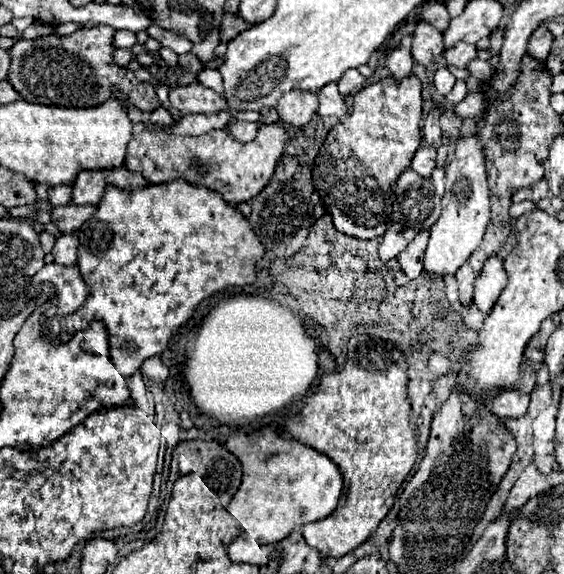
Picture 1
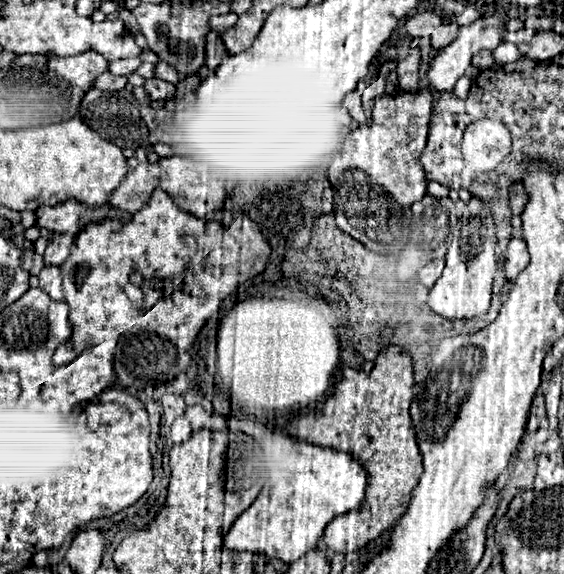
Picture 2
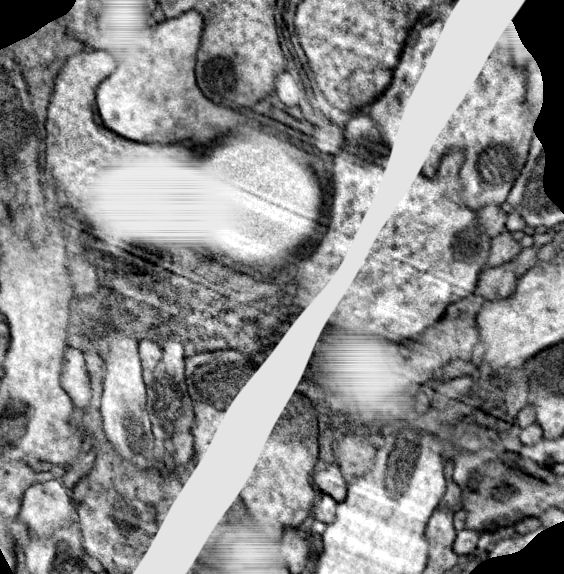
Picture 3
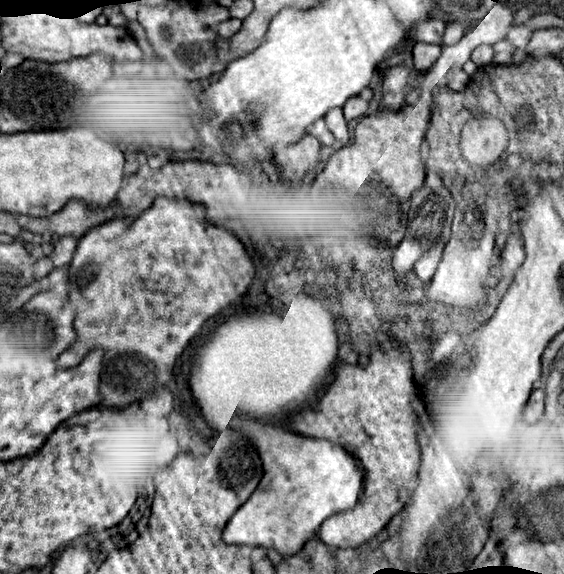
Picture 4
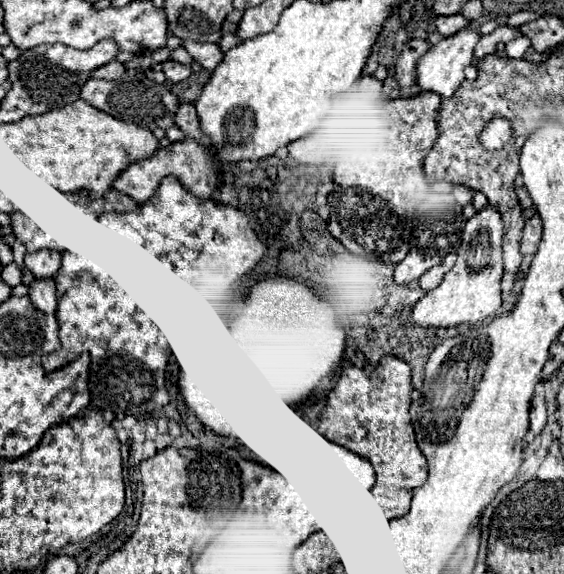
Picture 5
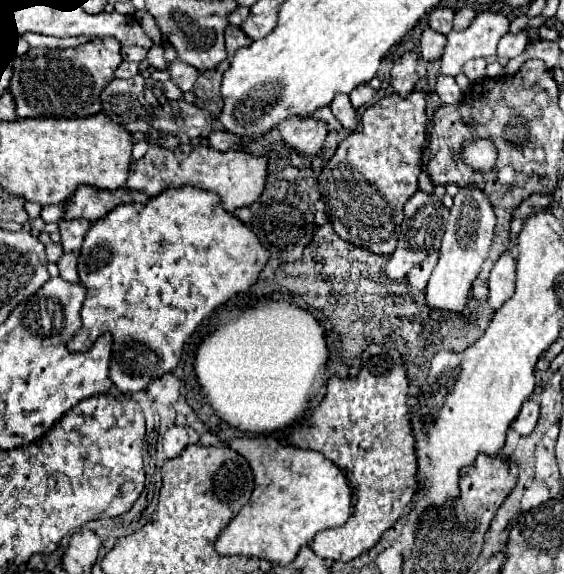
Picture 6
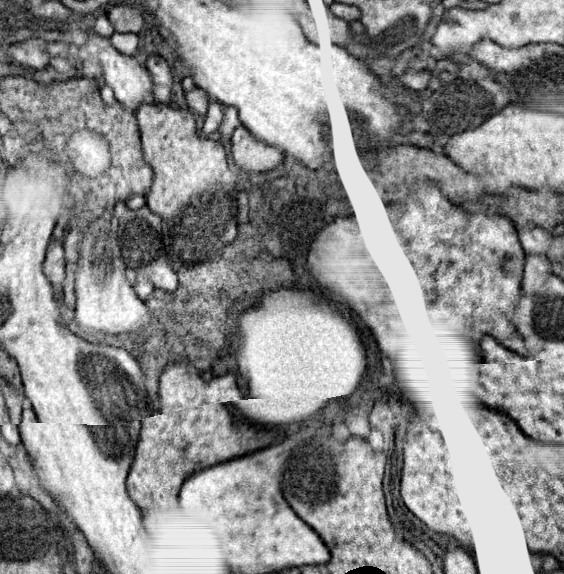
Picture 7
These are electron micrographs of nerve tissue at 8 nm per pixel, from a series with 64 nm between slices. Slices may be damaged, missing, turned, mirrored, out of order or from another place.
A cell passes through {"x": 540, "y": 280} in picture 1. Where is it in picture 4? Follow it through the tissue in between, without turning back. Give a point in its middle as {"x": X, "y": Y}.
{"x": 478, "y": 385}

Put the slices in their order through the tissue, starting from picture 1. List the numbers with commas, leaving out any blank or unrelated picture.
1, 3, 6, 4, 2, 7, 5

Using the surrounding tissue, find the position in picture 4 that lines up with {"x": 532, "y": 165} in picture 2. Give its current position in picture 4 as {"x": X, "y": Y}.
{"x": 529, "y": 160}

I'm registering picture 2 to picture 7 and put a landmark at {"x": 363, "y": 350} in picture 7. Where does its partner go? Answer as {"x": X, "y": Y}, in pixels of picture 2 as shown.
{"x": 213, "y": 341}

